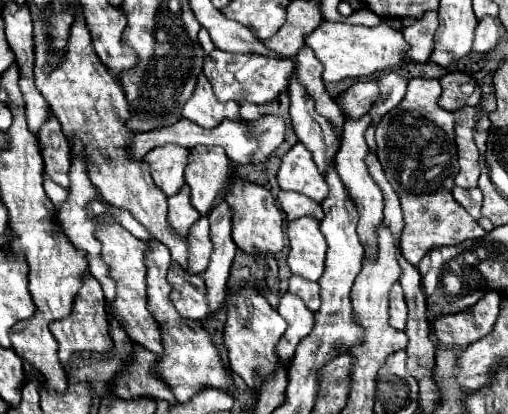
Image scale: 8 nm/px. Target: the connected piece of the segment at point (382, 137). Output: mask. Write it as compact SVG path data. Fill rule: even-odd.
M412 79L404 99L390 109L376 127L378 159L386 179L400 197L406 221L400 249L412 265L418 265L432 247L460 245L466 239L486 235L486 231L452 197L454 177L458 173L454 115L438 105L438 97L440 83L436 79Z

